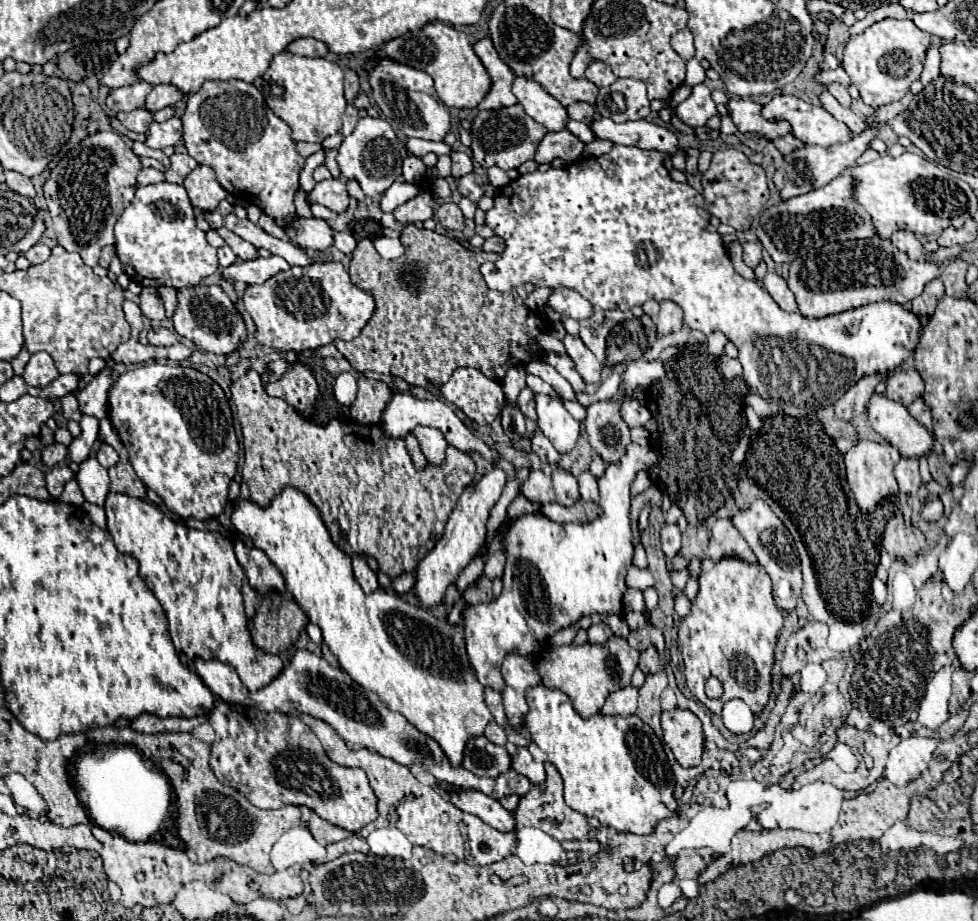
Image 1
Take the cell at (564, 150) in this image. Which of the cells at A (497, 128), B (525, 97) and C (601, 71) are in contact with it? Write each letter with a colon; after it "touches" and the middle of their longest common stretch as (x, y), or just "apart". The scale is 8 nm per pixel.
A: touches (539, 143)
B: touches (557, 131)
C: apart

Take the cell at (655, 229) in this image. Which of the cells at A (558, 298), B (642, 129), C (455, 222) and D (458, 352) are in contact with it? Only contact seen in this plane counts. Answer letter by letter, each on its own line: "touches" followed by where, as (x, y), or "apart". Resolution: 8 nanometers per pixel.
A: touches (575, 291)
B: touches (642, 148)
C: apart
D: touches (506, 289)

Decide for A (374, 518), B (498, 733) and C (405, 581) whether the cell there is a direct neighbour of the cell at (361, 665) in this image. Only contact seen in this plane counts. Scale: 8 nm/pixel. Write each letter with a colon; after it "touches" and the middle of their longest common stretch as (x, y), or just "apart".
A: touches (313, 505)
B: touches (486, 725)
C: touches (397, 594)

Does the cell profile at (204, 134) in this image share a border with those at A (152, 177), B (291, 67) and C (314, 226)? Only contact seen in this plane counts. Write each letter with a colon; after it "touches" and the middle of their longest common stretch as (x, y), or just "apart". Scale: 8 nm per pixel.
A: apart
B: touches (275, 113)
C: touches (276, 221)

